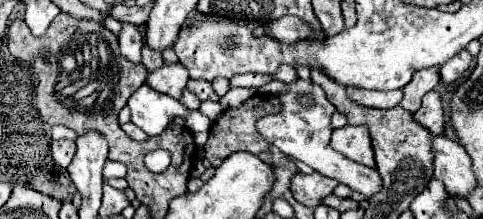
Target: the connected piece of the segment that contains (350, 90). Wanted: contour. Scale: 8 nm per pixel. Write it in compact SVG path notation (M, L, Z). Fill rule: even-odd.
M347 86L347 96L363 106L369 106L369 108L395 108L401 98L403 98L403 92L401 90L389 90L389 92L371 92L371 90L363 90L363 88L357 88L357 86Z

